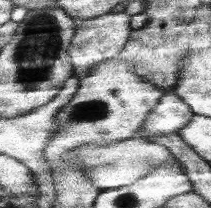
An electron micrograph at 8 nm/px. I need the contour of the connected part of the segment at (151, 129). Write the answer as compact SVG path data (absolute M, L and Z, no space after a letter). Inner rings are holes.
M168 92L144 126L147 136L181 132L193 120L195 113L190 105L175 92Z

